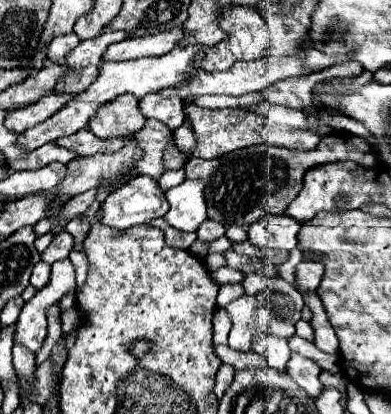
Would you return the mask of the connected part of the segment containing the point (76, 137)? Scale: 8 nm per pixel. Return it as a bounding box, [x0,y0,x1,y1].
[57,129,125,157]

